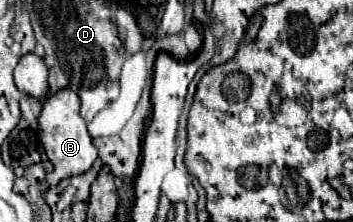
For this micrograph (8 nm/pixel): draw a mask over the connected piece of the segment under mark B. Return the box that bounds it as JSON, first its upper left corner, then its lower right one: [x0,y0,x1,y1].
[39,89,97,187]

